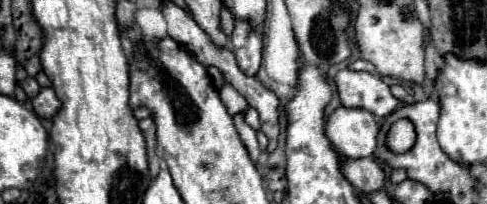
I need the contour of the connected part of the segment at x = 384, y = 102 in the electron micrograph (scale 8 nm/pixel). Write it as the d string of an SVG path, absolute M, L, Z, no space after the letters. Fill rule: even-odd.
M341 70L335 76L337 92L345 108L363 108L375 116L389 116L401 100L397 100L381 76L369 72Z

